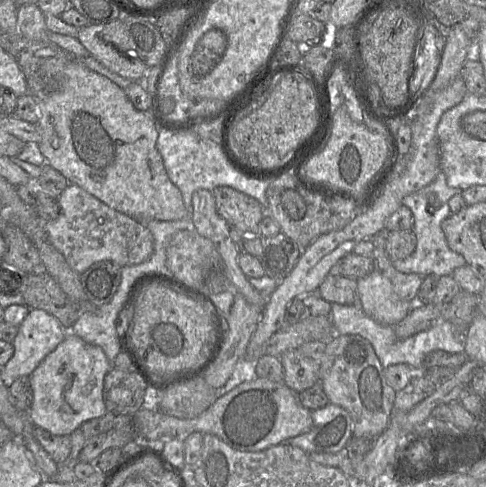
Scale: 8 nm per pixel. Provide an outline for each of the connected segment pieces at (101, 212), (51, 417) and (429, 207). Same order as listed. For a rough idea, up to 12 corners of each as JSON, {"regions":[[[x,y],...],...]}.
{"regions":[[[78,185],[46,222],[78,274],[100,261],[121,267],[153,253],[145,225]],[[66,331],[30,375],[30,421],[70,436],[105,415],[102,348]],[[439,172],[402,202],[414,217],[414,252],[391,261],[382,231],[370,239],[399,272],[438,277],[464,266],[441,225],[462,191]]]}

